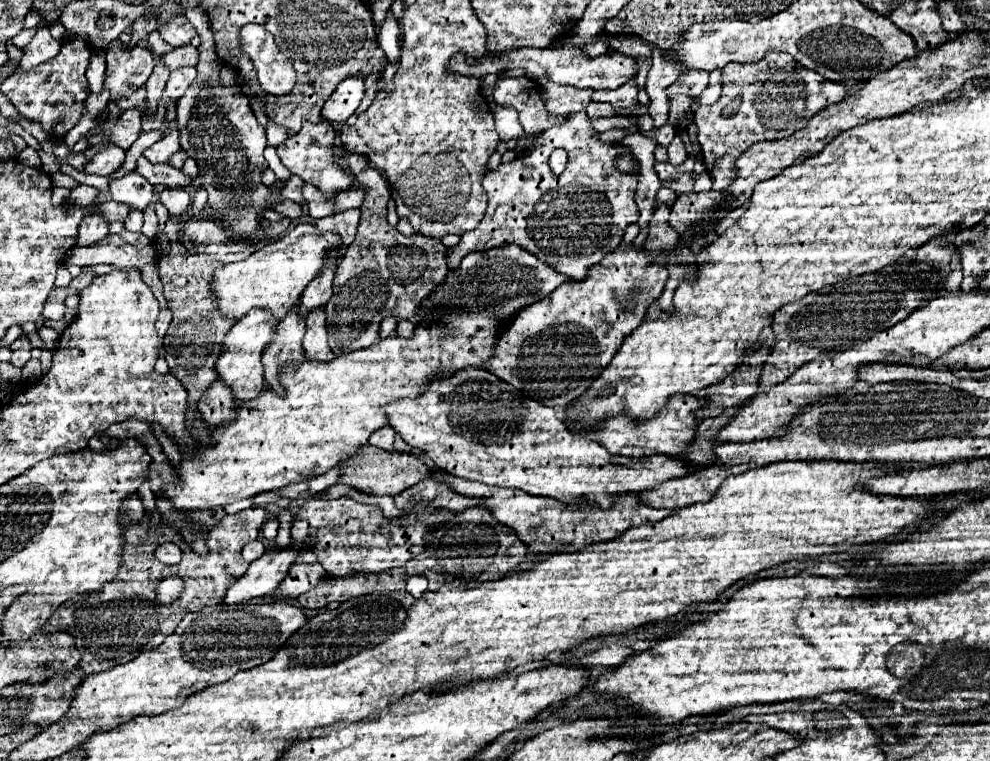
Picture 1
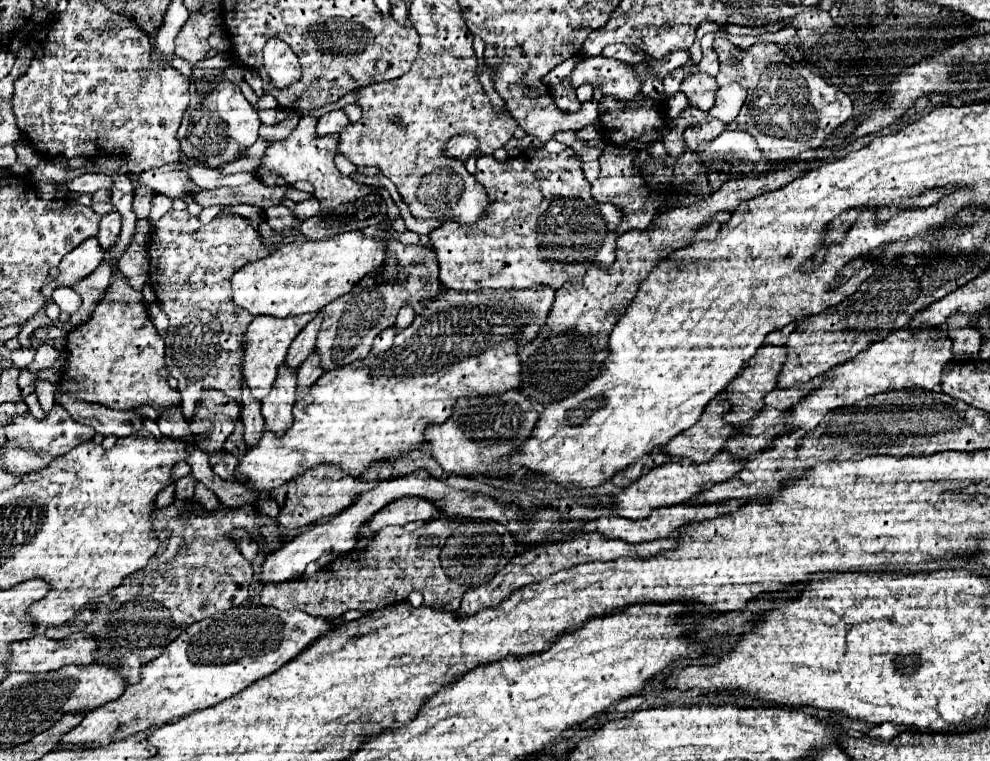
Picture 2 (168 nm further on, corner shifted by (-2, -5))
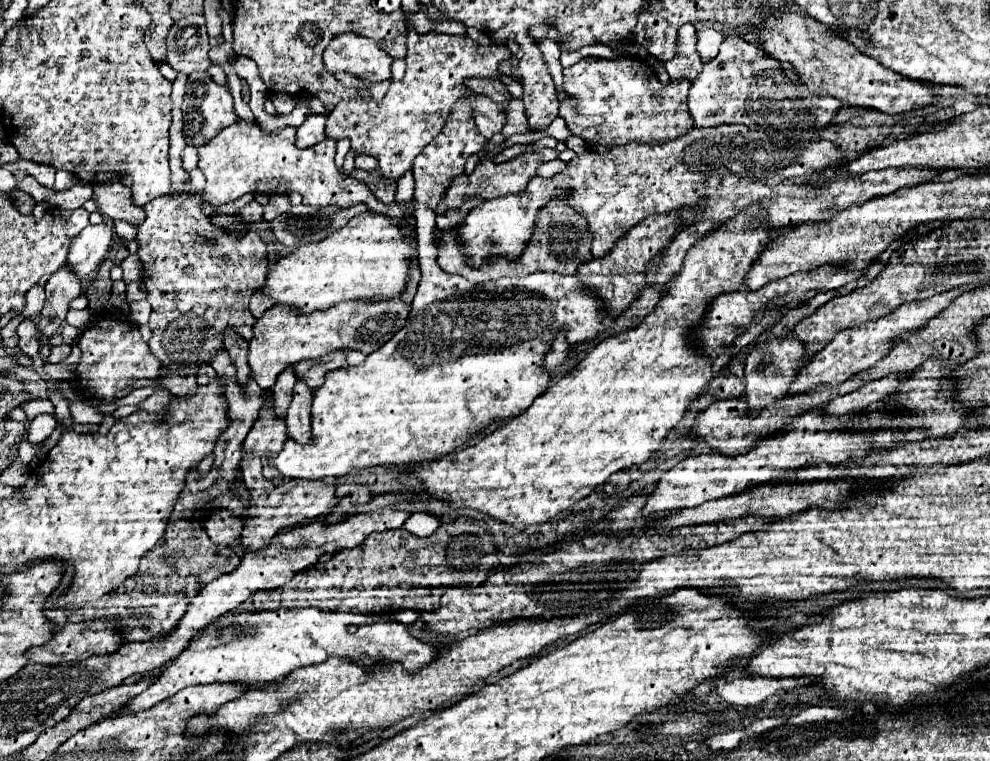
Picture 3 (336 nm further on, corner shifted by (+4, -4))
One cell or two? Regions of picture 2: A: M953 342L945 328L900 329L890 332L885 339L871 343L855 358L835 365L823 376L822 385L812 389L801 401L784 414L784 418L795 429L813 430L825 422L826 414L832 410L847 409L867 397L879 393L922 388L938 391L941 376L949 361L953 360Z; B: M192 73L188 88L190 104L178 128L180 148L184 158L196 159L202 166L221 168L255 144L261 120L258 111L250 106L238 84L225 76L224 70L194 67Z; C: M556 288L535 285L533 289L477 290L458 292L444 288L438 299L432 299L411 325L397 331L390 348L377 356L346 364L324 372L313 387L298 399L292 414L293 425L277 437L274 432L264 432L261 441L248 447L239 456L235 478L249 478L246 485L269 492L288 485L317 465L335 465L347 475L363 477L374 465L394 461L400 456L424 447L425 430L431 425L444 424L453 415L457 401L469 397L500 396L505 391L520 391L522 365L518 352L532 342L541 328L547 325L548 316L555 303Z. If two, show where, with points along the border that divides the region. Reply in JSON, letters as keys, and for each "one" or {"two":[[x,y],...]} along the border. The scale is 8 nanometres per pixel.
{"A":"one","B":"one","C":"one"}

